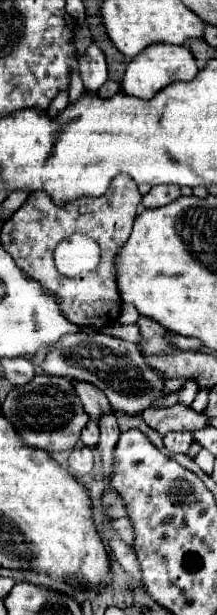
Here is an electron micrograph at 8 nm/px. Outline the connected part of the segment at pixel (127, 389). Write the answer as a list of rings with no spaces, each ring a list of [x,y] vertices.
[[[97,331],[63,335],[55,343],[55,347],[47,351],[45,361],[41,363],[41,371],[47,375],[93,383],[95,387],[105,391],[111,407],[125,415],[141,415],[147,407],[151,407],[153,399],[165,397],[161,391],[161,377],[143,363],[143,357],[139,355],[139,347],[135,343],[115,339]]]

